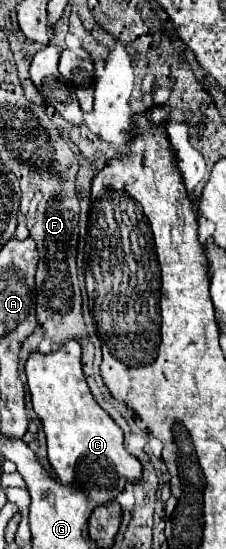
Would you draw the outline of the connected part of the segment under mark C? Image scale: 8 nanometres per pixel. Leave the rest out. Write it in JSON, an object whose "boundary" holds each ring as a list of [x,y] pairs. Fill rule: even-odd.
{"boundary":[[[75,340],[51,354],[33,352],[25,372],[33,410],[43,422],[47,460],[61,484],[83,492],[89,502],[99,506],[113,502],[127,484],[141,478],[141,462],[125,450],[123,430],[93,400],[81,370],[81,346]]]}

